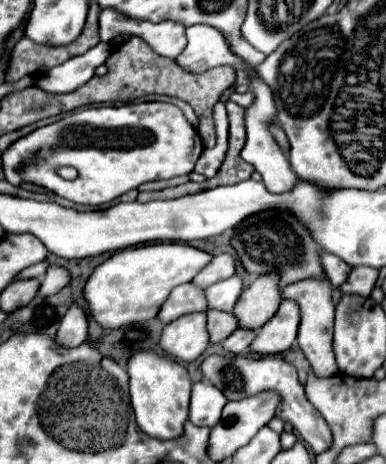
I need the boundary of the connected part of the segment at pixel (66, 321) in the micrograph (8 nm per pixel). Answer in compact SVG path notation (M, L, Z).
M72 304L60 322L56 340L60 340L62 346L72 348L72 346L82 344L86 338L88 338L88 316L82 306Z

